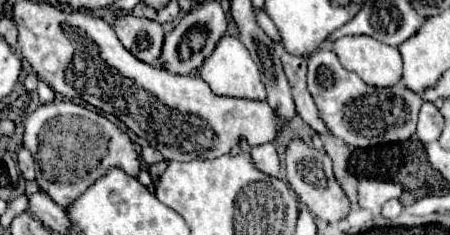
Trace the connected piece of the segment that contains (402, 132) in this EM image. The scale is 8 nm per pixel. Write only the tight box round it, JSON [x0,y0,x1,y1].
[308,47,422,149]

